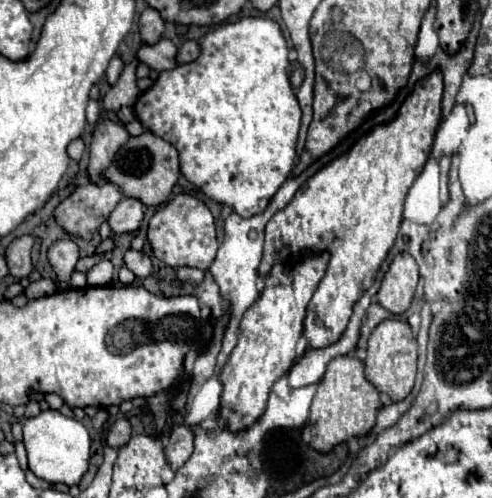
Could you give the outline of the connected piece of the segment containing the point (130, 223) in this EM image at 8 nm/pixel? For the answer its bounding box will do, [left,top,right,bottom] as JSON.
[109,197,145,235]

